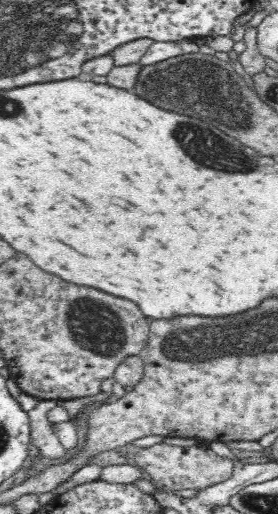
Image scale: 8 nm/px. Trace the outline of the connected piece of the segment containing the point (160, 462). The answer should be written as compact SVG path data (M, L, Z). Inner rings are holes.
M165 443L153 444L149 448L142 448L135 454L135 462L145 476L167 492L175 490L189 490L189 488L204 489L213 484L231 478L235 463L233 459L221 457L213 450L199 444L192 446L171 446Z

